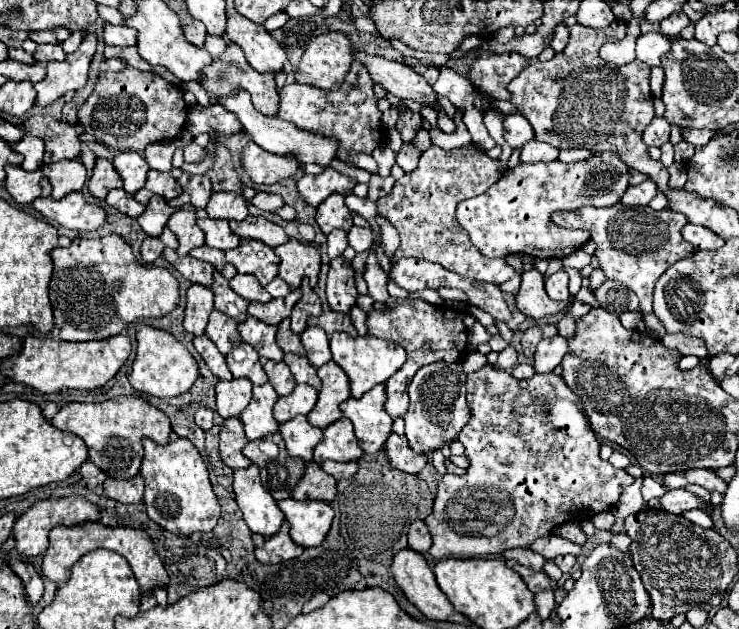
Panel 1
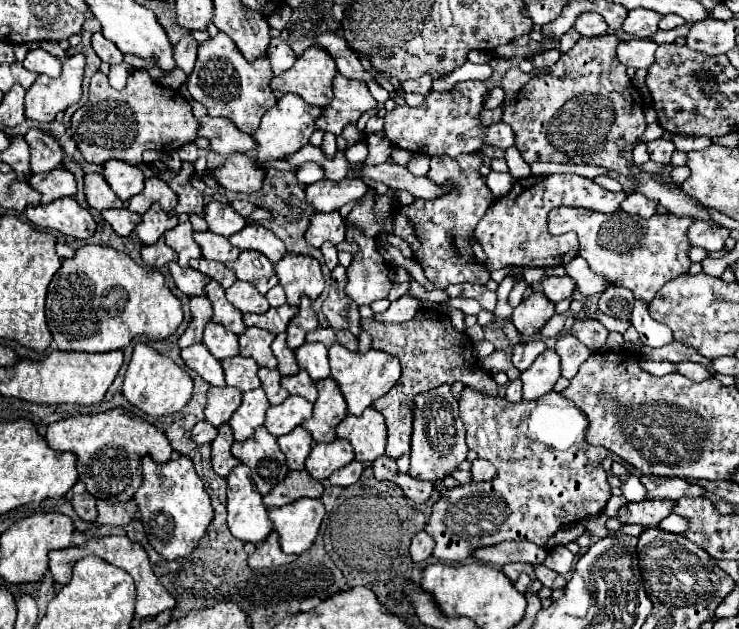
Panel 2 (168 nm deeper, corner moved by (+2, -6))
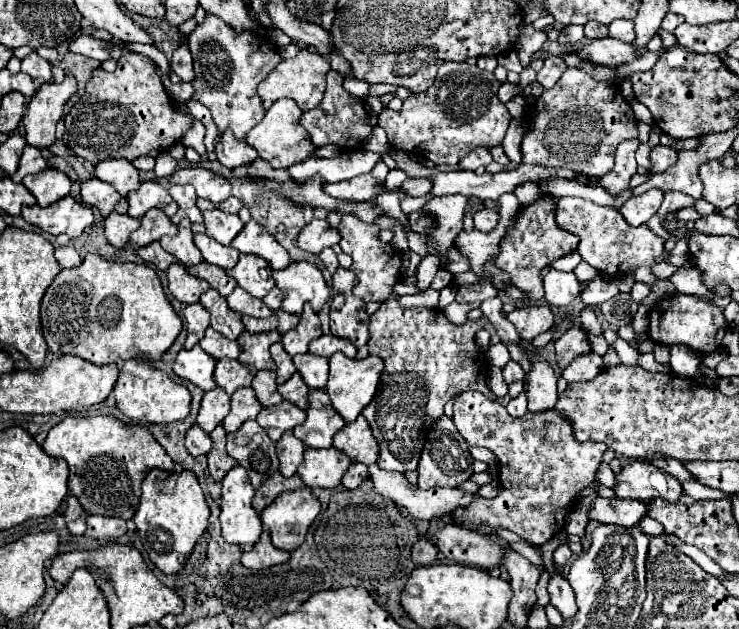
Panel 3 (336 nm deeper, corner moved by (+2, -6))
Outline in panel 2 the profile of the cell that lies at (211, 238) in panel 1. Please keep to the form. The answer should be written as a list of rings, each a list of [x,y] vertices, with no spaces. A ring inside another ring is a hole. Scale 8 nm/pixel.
[[[205,231],[205,233],[193,233],[193,239],[197,241],[197,245],[201,247],[203,251],[203,257],[205,259],[211,259],[211,261],[219,261],[219,263],[229,263],[229,261],[235,261],[239,257],[239,249],[233,247],[229,243],[229,239],[221,237],[221,235],[215,235],[211,231]]]

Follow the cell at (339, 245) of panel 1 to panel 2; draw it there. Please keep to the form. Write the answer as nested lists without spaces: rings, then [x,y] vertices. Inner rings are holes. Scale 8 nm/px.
[[[325,243],[321,247],[321,253],[323,253],[323,259],[325,259],[325,265],[333,271],[337,267],[337,249],[333,243]]]

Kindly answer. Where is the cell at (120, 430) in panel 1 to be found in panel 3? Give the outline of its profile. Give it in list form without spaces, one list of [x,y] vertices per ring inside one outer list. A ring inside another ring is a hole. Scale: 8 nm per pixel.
[[[109,415],[63,419],[49,431],[43,449],[51,457],[63,457],[69,463],[69,491],[71,495],[77,495],[89,515],[99,513],[131,519],[139,503],[145,475],[153,467],[165,471],[173,471],[175,467],[173,459],[147,429],[125,425]]]

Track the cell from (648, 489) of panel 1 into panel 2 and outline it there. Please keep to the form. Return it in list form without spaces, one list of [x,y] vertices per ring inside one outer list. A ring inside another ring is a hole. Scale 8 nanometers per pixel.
[[[631,475],[625,483],[621,483],[621,493],[627,501],[643,501],[645,499],[645,487],[641,487],[641,481],[637,475]]]

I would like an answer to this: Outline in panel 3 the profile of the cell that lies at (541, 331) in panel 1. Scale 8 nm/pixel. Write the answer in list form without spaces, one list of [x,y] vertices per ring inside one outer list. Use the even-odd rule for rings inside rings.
[[[509,361],[505,367],[503,367],[503,377],[507,383],[511,381],[521,381],[525,377],[525,371],[523,367],[517,363],[517,361]]]

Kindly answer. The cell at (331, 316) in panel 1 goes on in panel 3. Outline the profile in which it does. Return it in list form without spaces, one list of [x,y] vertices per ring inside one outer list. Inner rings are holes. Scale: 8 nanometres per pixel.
[[[321,335],[321,337],[311,341],[309,351],[315,353],[315,355],[323,355],[323,357],[331,357],[337,351],[341,351],[349,357],[355,357],[357,347],[353,343],[349,343],[349,339],[339,339],[335,335]]]

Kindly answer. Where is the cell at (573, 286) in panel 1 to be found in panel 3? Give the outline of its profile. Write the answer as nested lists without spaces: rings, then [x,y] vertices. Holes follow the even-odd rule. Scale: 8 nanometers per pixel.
[[[585,308],[579,313],[581,324],[594,335],[602,334],[600,323],[595,313],[590,308]]]

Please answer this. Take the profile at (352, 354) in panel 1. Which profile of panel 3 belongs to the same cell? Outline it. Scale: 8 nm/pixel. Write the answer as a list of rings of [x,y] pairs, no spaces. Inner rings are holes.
[[[335,353],[329,357],[329,383],[327,383],[327,393],[331,397],[333,407],[345,421],[357,419],[357,415],[365,409],[365,405],[371,403],[371,399],[377,393],[381,373],[385,369],[385,361],[379,357],[365,357],[365,359],[351,359],[343,353]]]

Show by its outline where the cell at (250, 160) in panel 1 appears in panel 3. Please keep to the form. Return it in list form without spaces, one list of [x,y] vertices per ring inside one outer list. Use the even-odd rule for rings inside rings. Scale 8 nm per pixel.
[[[187,167],[175,171],[169,181],[173,185],[193,185],[197,195],[209,199],[213,203],[221,203],[231,195],[231,183],[223,175],[203,169],[203,167]]]

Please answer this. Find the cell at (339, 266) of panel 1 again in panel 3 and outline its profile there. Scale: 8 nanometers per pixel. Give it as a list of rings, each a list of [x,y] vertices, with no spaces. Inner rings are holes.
[[[339,267],[335,271],[329,317],[333,335],[351,339],[357,347],[363,347],[369,341],[369,315],[365,313],[363,299],[357,299],[351,293],[355,283],[357,277],[349,269]]]

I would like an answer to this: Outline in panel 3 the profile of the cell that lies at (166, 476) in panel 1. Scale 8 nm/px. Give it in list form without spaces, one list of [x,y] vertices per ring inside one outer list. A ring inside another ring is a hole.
[[[151,469],[149,475],[143,481],[141,487],[141,499],[139,499],[139,507],[133,515],[133,521],[137,525],[137,533],[143,541],[143,549],[149,555],[149,559],[165,573],[165,575],[173,575],[177,571],[181,571],[181,567],[185,565],[187,557],[191,555],[193,545],[197,543],[197,539],[203,535],[203,531],[207,529],[207,519],[209,519],[209,505],[205,501],[205,493],[199,487],[199,481],[195,477],[193,471],[181,471],[181,473],[169,473],[161,471],[161,469]],[[155,477],[165,477],[167,479],[167,491],[169,495],[163,495],[163,491],[157,491],[157,487],[153,485]]]

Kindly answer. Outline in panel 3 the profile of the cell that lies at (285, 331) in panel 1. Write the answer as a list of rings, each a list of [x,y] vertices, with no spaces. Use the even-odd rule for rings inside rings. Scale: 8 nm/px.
[[[277,341],[271,345],[271,357],[277,363],[277,383],[285,383],[293,373],[295,373],[295,365],[291,361],[291,355],[283,349],[283,343]]]

